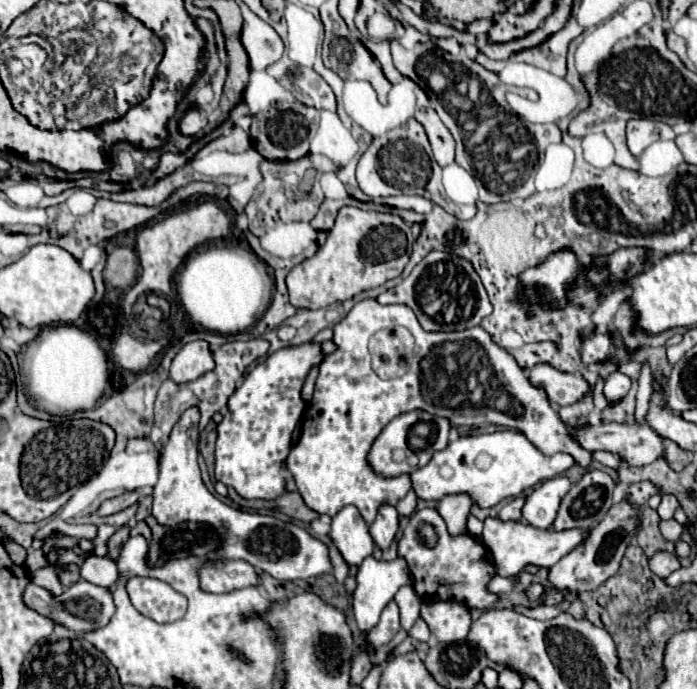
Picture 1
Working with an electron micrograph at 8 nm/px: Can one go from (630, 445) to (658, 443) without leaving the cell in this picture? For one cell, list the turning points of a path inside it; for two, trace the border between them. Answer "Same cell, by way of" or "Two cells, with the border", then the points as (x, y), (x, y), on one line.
Same cell, by way of (630, 450)

